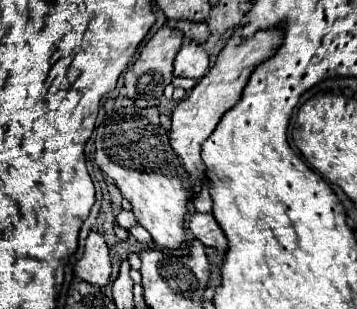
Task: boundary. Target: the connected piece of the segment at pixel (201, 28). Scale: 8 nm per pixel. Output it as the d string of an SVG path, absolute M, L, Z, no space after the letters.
M177 22L177 28L183 32L183 36L191 42L203 44L211 36L211 30L205 22Z

